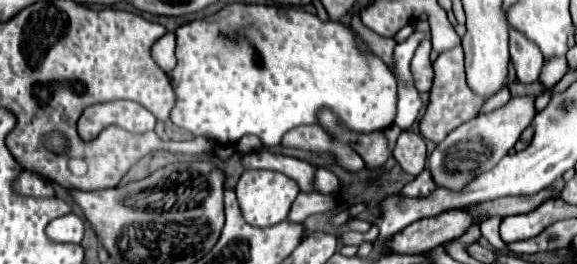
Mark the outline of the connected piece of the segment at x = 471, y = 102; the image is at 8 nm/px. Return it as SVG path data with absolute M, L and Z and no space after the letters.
M462 47L440 53L438 59L434 61L434 73L436 73L436 77L434 77L434 85L430 91L430 105L426 109L426 115L420 121L420 133L422 133L422 137L426 137L434 143L440 143L452 129L456 129L458 125L476 117L476 113L484 101L478 95L470 93L470 89L466 85Z

